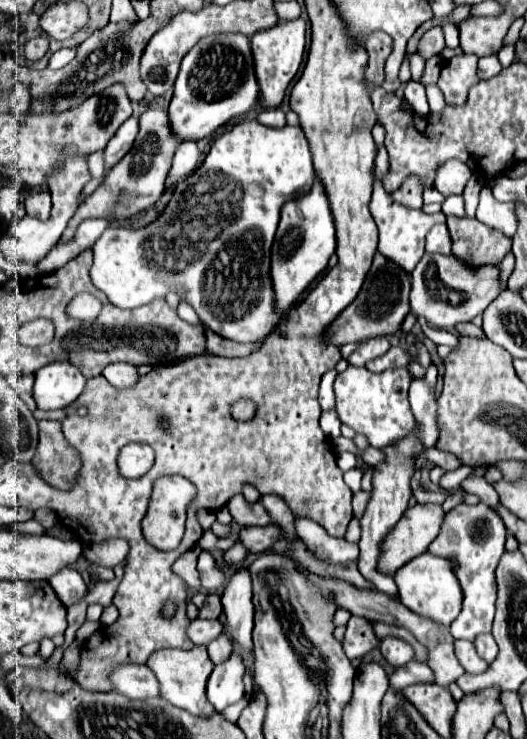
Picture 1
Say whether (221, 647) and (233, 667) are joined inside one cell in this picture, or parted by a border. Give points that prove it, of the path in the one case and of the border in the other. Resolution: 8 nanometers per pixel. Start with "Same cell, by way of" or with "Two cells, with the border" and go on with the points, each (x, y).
Two cells, with the border (214, 664), (223, 663), (223, 661), (226, 661), (232, 655), (232, 652), (236, 648)

